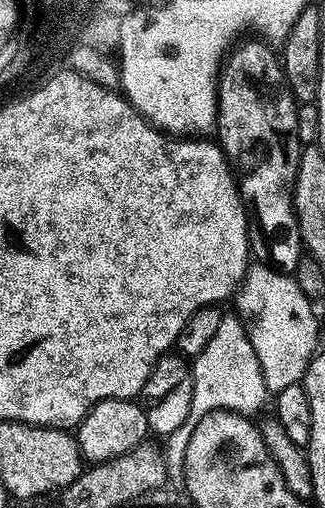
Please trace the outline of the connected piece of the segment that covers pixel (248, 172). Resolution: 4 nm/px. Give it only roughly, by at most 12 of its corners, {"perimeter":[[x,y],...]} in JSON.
{"perimeter":[[260,40],[219,75],[215,133],[270,255],[303,253],[298,102]]}

